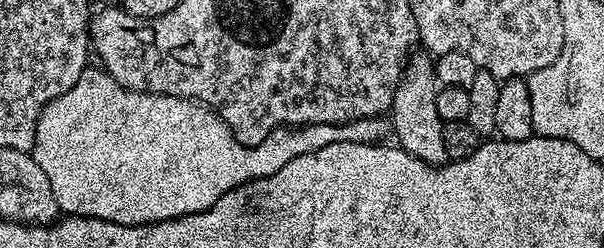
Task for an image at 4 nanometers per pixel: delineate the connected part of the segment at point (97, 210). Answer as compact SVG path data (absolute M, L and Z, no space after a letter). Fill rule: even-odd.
M86 69L78 77L78 81L70 89L53 94L52 98L39 108L34 120L36 139L32 142L30 152L32 160L46 173L46 181L50 181L50 189L56 198L57 208L64 215L89 215L92 219L105 219L111 223L125 223L131 227L137 227L140 223L155 223L161 219L177 219L180 215L192 215L195 211L205 211L218 197L222 197L231 187L239 187L240 184L254 179L265 179L267 175L278 173L286 161L294 161L294 157L305 155L311 151L322 149L330 143L339 143L342 131L336 125L304 125L299 129L277 129L271 131L257 147L246 147L238 142L235 133L228 128L224 120L212 110L211 107L190 99L179 99L173 95L154 95L151 91L131 91L124 87L103 69Z

